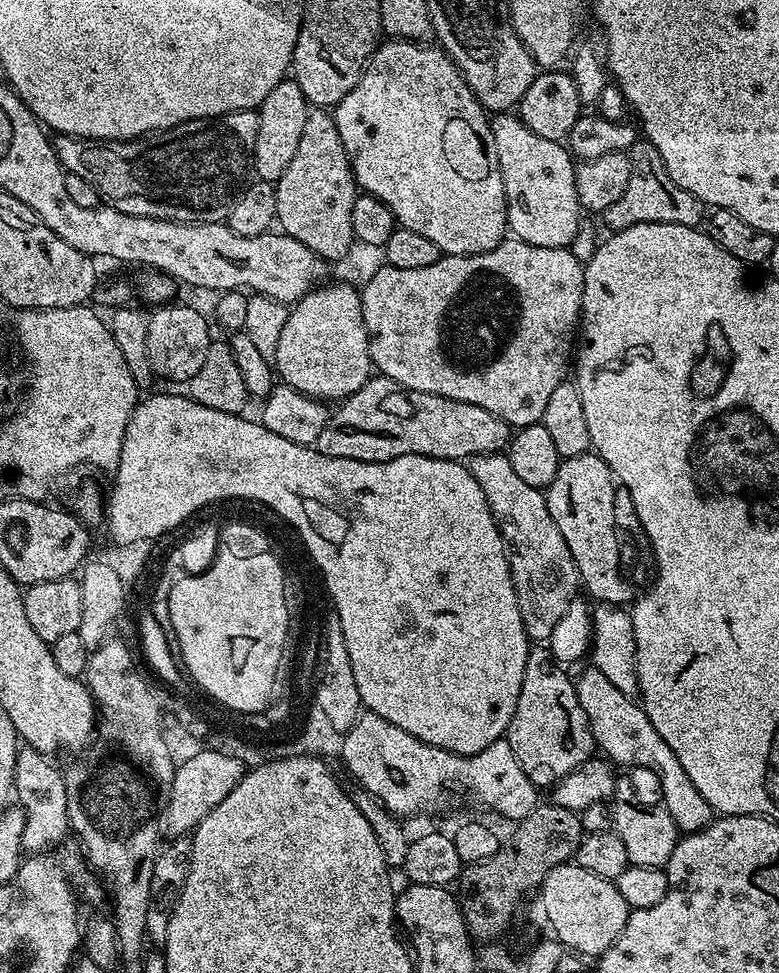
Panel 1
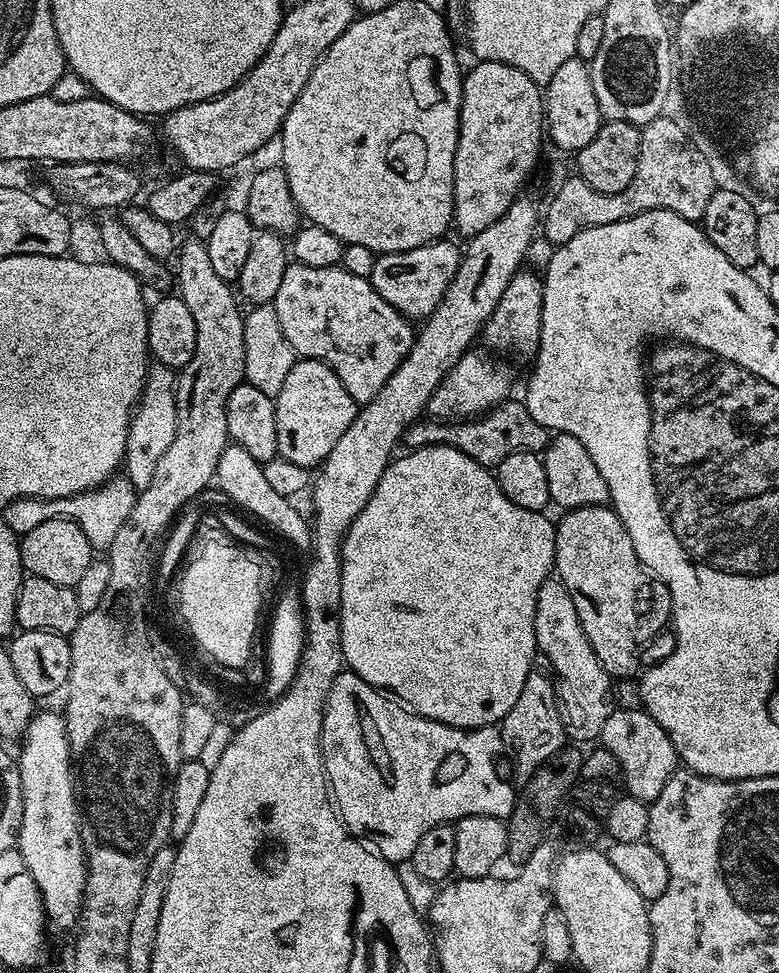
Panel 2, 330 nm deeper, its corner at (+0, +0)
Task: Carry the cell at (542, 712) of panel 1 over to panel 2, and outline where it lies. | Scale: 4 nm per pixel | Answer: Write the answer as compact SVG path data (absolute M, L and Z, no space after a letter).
M537 654L532 660L530 674L526 674L526 686L522 686L518 702L514 702L510 714L502 721L502 740L507 751L508 748L512 751L512 760L516 763L515 783L520 786L565 747L566 725L558 699L558 684L545 656Z

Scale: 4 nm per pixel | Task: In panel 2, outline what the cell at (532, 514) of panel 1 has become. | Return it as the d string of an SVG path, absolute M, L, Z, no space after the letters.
M559 578L544 580L538 590L534 634L539 655L546 657L562 685L562 715L567 739L572 742L595 741L602 726L606 726L606 718L610 718L614 710L614 680L608 675L602 662L598 662L590 646L590 638L586 638L586 630L582 630L574 598L570 598L570 590L566 590Z

